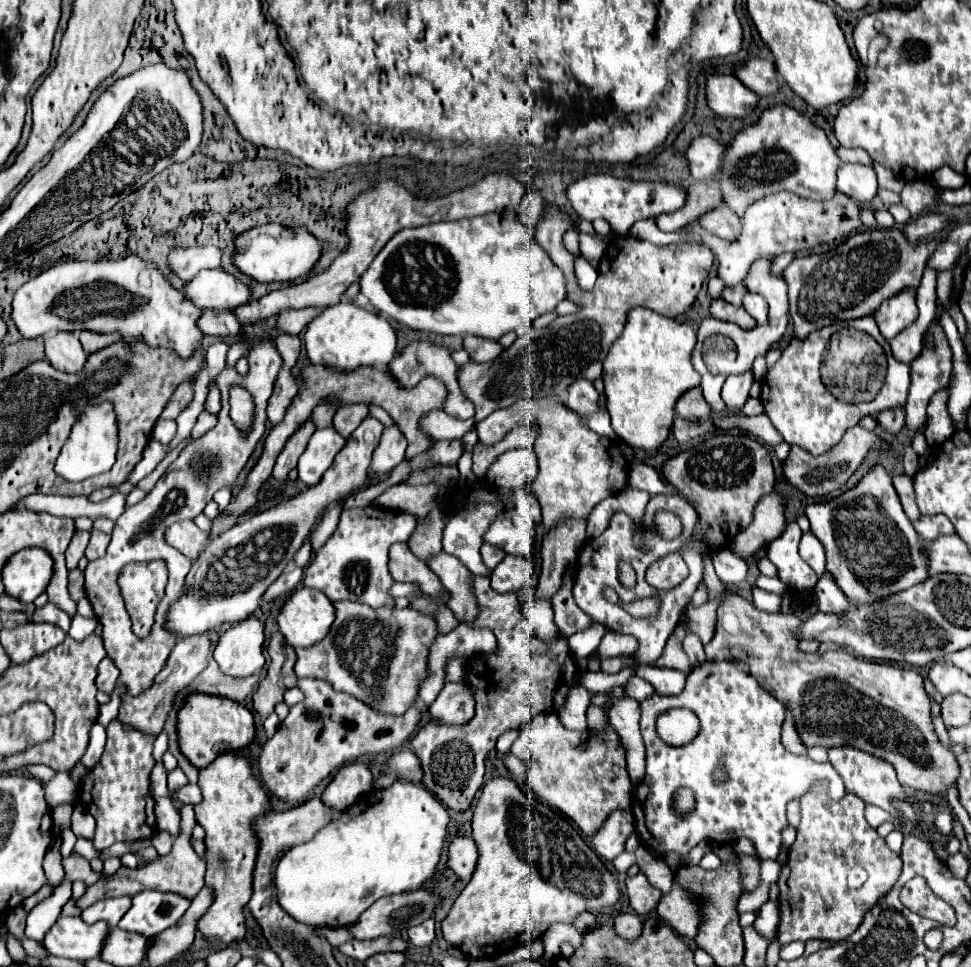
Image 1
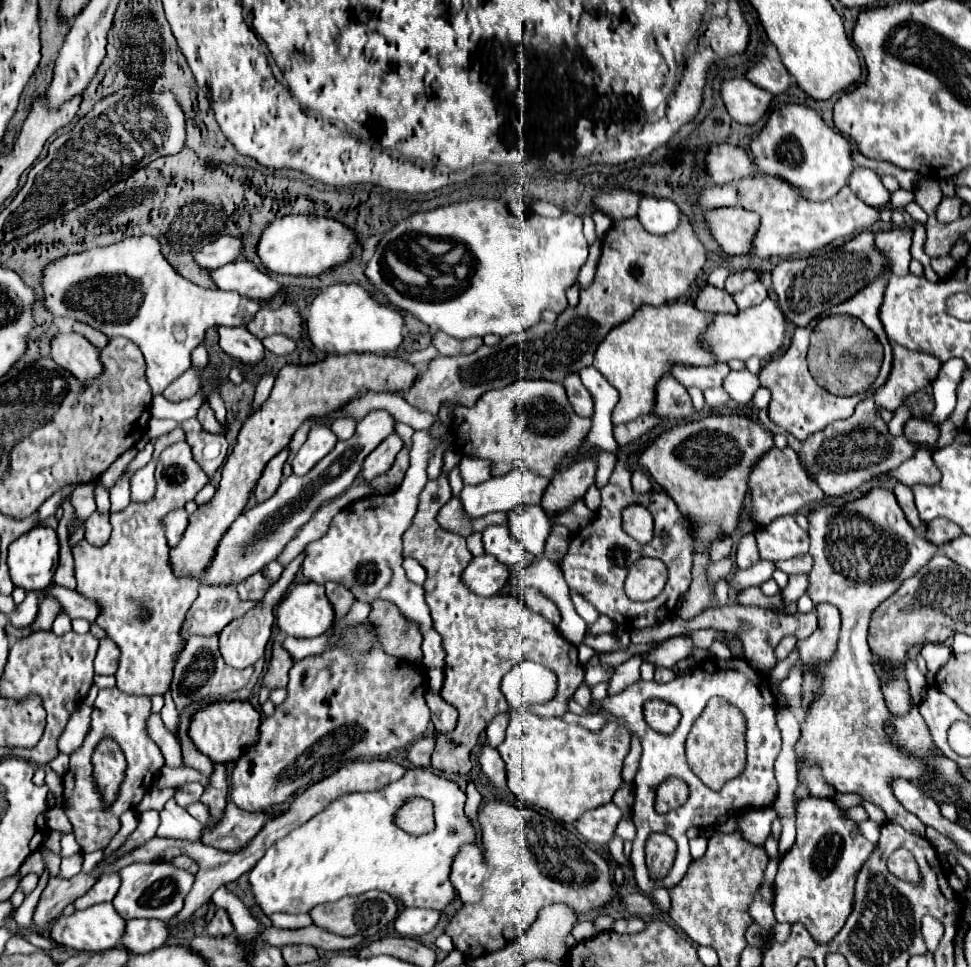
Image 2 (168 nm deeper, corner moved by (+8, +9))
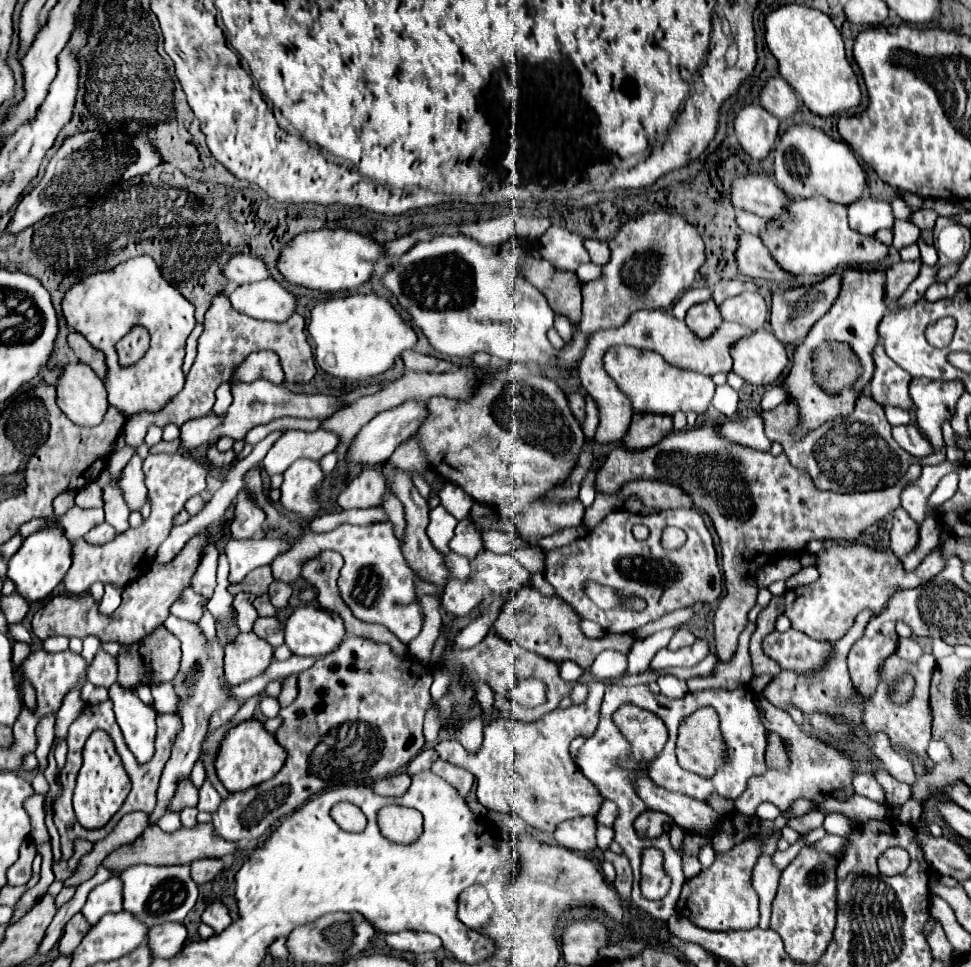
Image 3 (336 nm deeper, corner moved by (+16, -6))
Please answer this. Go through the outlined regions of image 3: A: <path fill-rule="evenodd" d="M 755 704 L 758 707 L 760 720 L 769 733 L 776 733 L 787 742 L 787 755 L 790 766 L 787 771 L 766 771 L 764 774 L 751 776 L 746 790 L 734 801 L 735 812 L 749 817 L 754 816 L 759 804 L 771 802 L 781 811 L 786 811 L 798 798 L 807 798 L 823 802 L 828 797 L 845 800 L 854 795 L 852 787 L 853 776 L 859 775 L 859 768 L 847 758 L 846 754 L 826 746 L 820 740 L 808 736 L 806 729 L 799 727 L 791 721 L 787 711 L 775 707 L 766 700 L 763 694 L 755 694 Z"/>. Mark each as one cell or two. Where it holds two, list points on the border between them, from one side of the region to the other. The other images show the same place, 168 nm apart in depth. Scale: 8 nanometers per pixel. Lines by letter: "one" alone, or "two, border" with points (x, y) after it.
A: one

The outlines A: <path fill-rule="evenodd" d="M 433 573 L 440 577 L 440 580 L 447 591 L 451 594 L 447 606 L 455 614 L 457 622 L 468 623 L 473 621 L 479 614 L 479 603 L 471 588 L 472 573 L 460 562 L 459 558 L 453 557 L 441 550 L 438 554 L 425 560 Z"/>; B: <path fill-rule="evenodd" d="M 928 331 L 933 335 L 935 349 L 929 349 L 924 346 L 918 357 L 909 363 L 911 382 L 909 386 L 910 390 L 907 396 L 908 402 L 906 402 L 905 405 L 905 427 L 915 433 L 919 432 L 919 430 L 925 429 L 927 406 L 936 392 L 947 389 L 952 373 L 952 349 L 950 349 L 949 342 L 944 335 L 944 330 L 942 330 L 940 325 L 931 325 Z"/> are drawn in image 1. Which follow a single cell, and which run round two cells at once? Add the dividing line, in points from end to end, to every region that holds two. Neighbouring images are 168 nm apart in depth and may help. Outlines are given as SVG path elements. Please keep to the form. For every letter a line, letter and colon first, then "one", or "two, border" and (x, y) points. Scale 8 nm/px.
A: one
B: one

